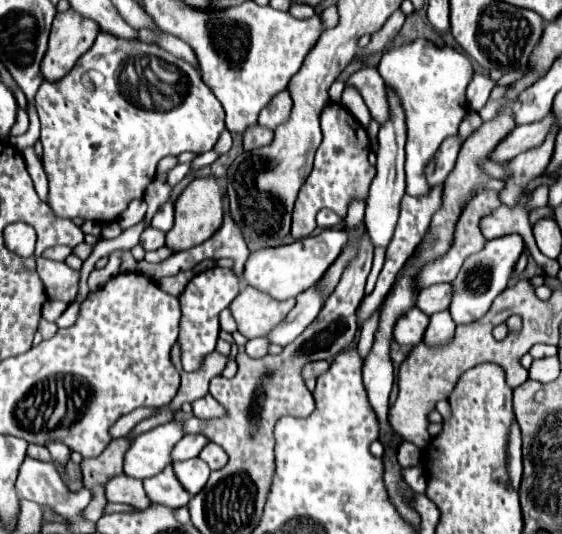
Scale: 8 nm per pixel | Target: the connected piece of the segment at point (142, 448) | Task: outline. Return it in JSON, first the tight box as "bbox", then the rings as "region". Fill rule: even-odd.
{"bbox":[125,420,185,478],"region":[[[171,420],[149,432],[139,434],[125,454],[125,474],[131,478],[151,478],[173,464],[171,452],[185,436],[185,422]]]}

